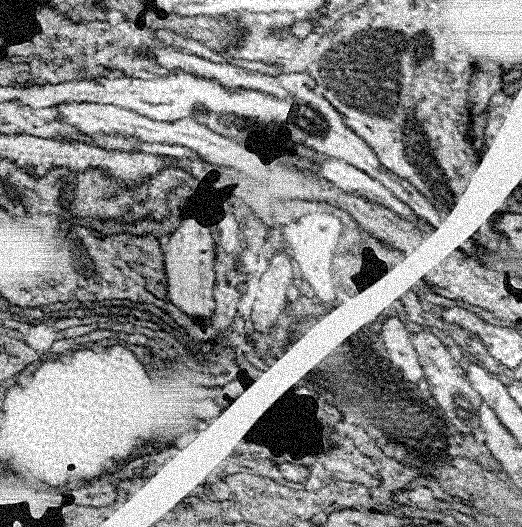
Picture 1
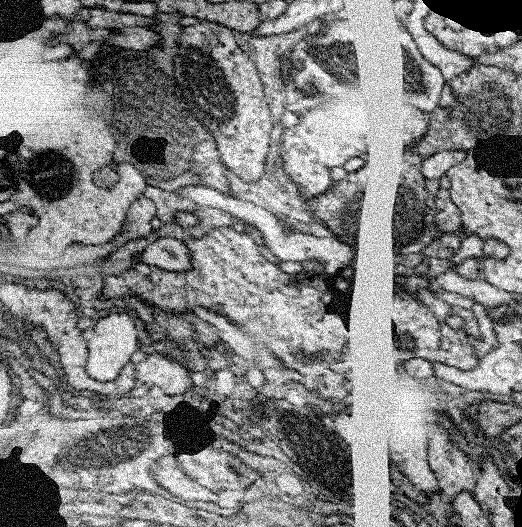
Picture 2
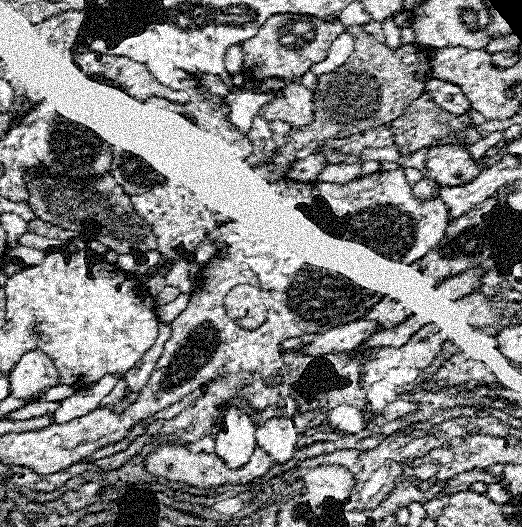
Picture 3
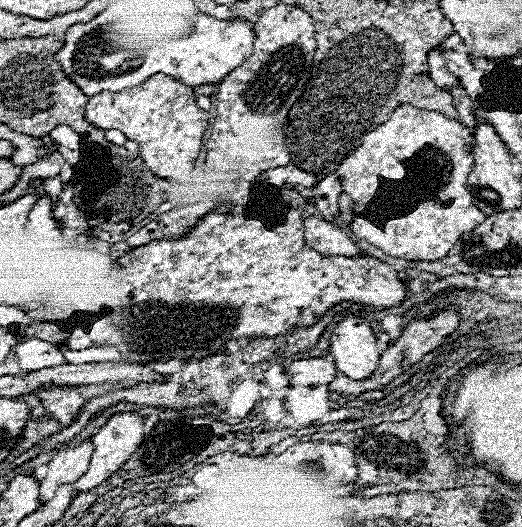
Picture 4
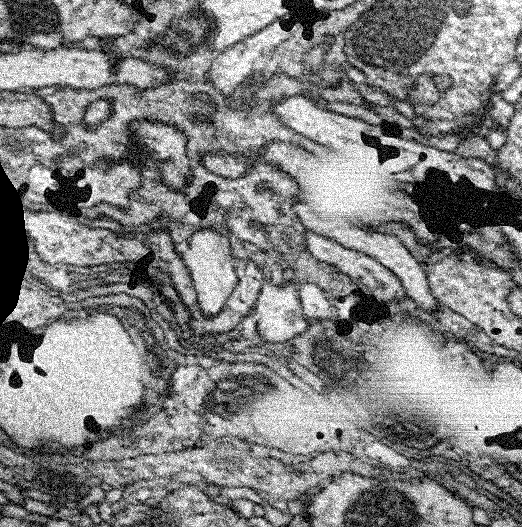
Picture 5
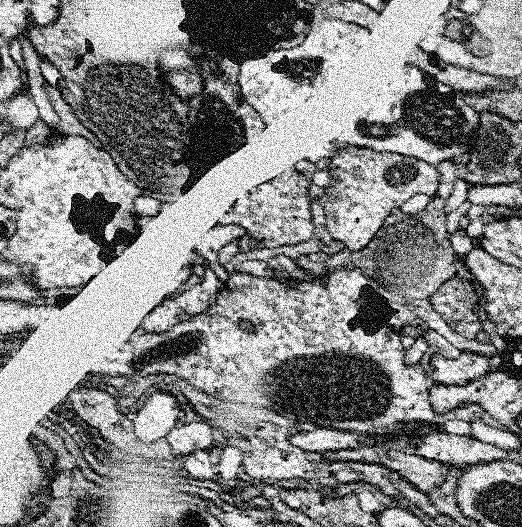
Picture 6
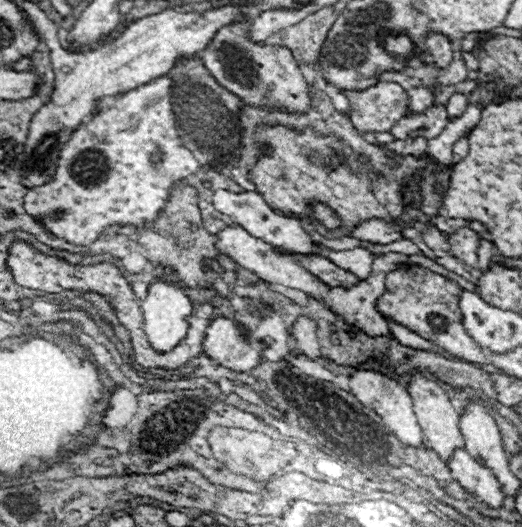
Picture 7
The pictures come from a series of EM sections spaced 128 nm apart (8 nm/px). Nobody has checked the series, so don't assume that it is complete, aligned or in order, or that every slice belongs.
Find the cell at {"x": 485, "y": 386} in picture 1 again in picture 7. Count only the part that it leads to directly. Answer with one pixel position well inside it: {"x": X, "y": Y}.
{"x": 483, "y": 440}

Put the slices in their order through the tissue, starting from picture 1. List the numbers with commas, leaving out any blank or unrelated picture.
1, 5, 7, 2, 4, 6, 3

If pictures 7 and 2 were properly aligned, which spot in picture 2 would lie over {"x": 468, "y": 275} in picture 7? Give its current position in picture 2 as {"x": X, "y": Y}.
{"x": 457, "y": 303}

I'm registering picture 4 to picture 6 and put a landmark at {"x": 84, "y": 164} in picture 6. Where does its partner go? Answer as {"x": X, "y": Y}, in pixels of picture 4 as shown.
{"x": 405, "y": 137}

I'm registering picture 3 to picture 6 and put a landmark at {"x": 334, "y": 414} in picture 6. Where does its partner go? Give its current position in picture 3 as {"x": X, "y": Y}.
{"x": 368, "y": 294}

